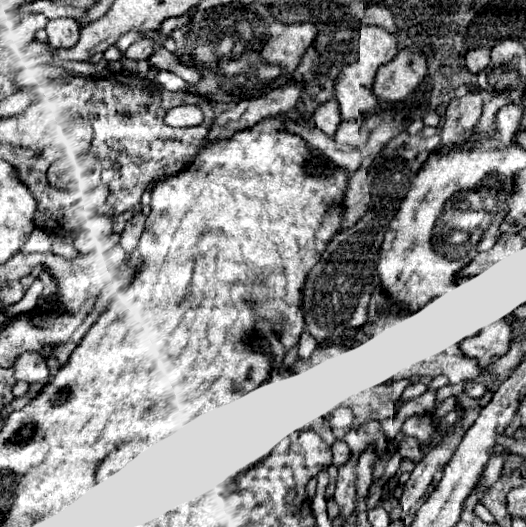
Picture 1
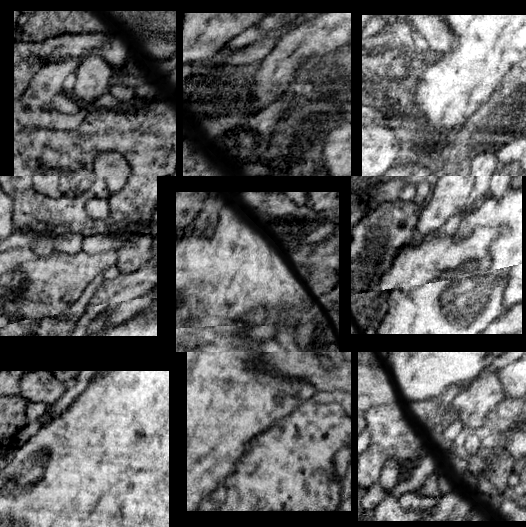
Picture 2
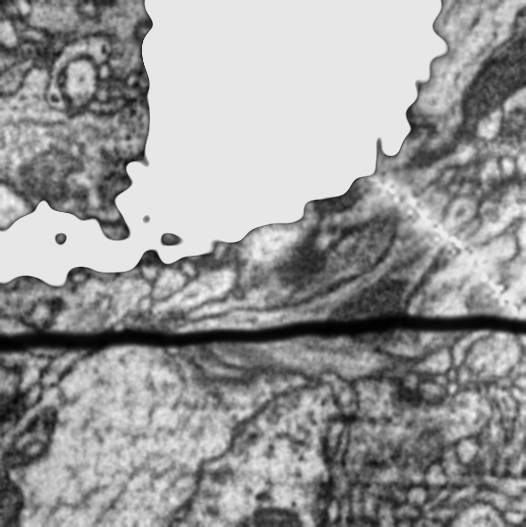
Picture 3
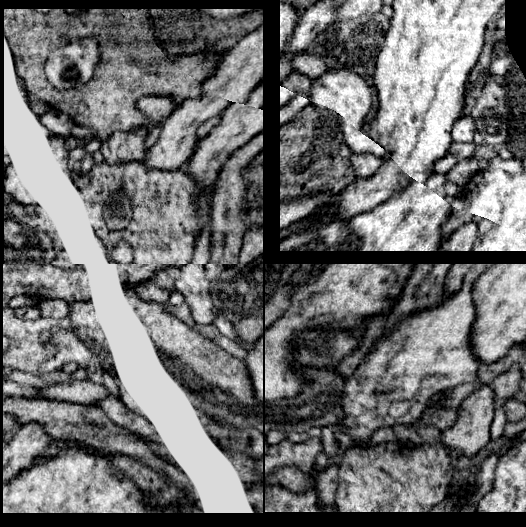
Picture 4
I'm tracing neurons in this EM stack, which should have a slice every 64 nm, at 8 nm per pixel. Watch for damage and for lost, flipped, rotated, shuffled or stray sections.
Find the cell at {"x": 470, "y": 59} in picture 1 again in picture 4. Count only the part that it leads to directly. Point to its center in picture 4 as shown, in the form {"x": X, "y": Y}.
{"x": 463, "y": 132}

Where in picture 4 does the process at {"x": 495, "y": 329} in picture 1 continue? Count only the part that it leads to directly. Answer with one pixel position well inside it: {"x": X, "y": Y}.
{"x": 469, "y": 436}

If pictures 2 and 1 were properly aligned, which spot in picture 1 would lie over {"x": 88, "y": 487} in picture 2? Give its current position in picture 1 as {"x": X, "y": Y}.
{"x": 67, "y": 457}

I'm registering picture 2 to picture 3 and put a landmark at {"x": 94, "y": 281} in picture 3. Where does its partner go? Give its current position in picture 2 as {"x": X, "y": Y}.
{"x": 58, "y": 257}

